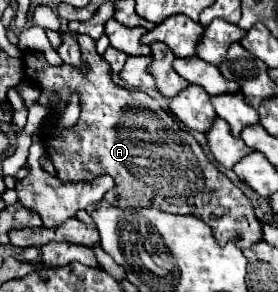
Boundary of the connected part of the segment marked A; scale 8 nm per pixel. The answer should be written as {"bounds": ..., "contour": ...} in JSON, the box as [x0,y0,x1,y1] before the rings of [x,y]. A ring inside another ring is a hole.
{"bounds":[24,35,262,249],"contour":[[[78,35],[78,45],[80,45],[82,61],[86,63],[86,73],[82,73],[78,67],[66,65],[66,63],[52,67],[42,53],[30,53],[30,55],[24,53],[24,63],[26,63],[26,73],[30,75],[30,85],[40,89],[38,103],[42,107],[46,107],[46,111],[48,111],[48,117],[44,119],[42,143],[44,143],[46,155],[50,157],[50,161],[56,167],[56,175],[62,181],[92,181],[98,175],[110,175],[110,177],[114,177],[118,187],[124,185],[124,193],[130,191],[132,207],[136,207],[136,205],[158,207],[158,209],[170,211],[170,213],[182,213],[182,215],[192,213],[196,217],[202,217],[202,221],[206,221],[212,227],[214,237],[220,245],[226,245],[228,241],[232,241],[232,243],[236,243],[236,247],[246,249],[246,247],[252,247],[256,241],[260,241],[262,225],[256,219],[248,197],[224,173],[220,173],[212,165],[212,161],[200,147],[200,143],[190,133],[180,129],[178,121],[170,113],[166,113],[158,105],[158,101],[154,101],[148,93],[144,93],[144,91],[132,93],[124,87],[114,85],[114,81],[110,77],[110,65],[104,61],[104,57],[100,57],[96,53],[94,39],[90,39],[88,35]],[[74,93],[80,97],[80,119],[76,125],[60,131],[62,113],[68,107],[70,97]],[[52,95],[58,97],[58,103],[50,101]]]}

